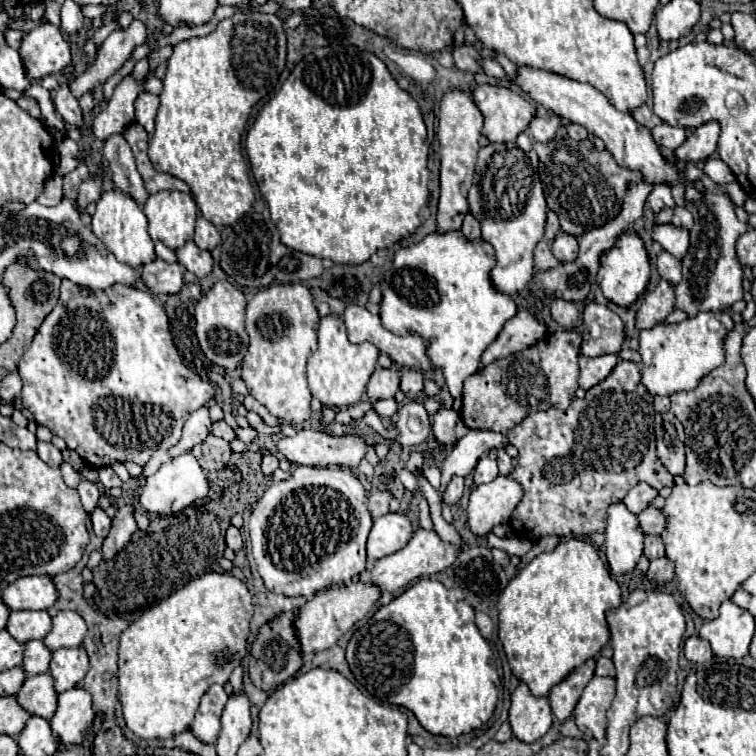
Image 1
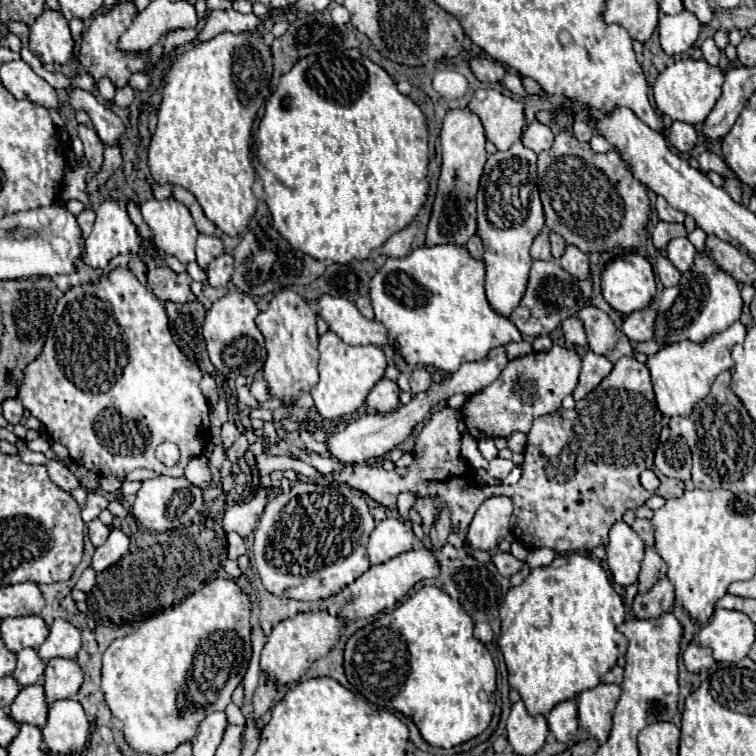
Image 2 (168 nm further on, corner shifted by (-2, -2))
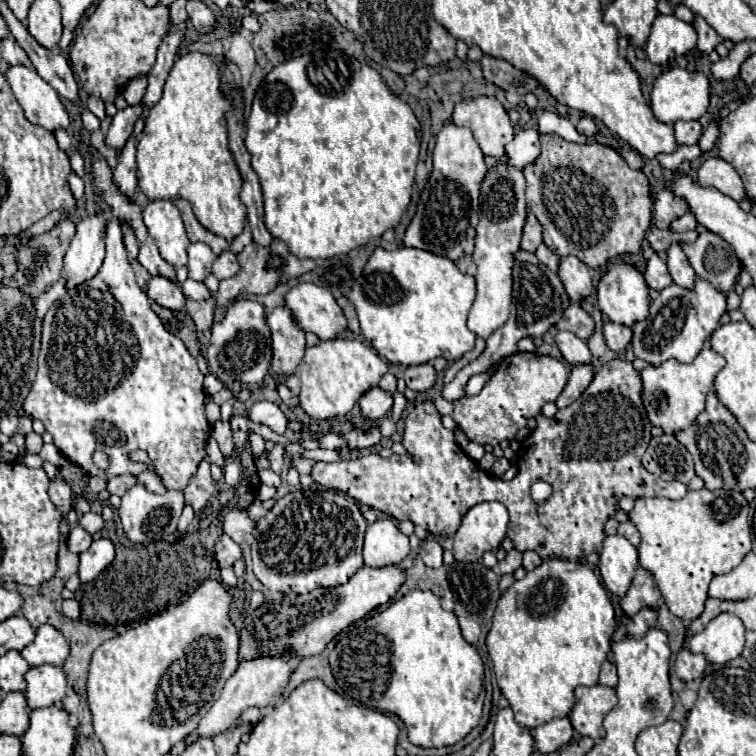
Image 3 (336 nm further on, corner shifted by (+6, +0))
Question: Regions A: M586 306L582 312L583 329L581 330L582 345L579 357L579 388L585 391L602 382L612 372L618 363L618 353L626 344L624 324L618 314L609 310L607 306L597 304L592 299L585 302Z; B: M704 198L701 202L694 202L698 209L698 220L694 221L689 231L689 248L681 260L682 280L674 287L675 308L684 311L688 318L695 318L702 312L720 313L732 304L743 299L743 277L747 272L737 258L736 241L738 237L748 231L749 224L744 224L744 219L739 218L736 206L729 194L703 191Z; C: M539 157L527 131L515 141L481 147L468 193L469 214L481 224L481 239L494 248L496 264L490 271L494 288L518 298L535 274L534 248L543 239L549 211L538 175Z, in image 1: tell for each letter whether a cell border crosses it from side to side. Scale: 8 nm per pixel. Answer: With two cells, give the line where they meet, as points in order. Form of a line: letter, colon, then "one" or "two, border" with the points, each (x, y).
A: two, border (581, 355), (595, 356), (605, 353), (617, 355)
B: one
C: one

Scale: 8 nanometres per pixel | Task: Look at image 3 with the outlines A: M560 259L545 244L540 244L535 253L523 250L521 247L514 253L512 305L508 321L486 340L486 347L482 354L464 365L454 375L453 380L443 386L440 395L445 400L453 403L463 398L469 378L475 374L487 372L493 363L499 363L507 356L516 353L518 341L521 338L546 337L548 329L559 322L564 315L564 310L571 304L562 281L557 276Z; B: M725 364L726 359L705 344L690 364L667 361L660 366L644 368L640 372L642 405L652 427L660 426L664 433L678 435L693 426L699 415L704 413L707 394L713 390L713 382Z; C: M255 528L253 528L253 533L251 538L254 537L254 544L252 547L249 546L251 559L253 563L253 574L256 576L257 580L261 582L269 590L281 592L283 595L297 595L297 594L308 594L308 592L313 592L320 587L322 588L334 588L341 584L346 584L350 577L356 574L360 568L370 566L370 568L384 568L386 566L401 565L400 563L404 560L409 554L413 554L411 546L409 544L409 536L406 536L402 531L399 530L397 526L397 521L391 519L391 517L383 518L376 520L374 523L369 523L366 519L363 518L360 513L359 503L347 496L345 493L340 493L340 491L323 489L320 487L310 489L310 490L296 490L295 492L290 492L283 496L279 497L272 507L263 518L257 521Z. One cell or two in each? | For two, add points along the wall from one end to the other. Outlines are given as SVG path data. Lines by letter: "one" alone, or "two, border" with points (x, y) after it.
A: two, border (535, 252), (535, 255), (551, 271), (556, 273)
B: one
C: two, border (368, 522), (364, 530), (362, 542), (364, 565)

